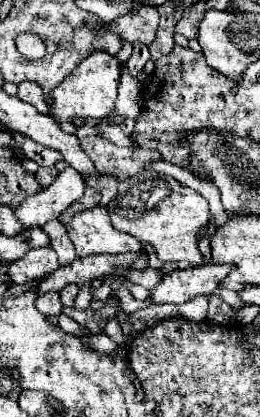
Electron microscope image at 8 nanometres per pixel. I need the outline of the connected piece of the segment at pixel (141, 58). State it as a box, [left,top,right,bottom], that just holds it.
[126,43,150,76]

